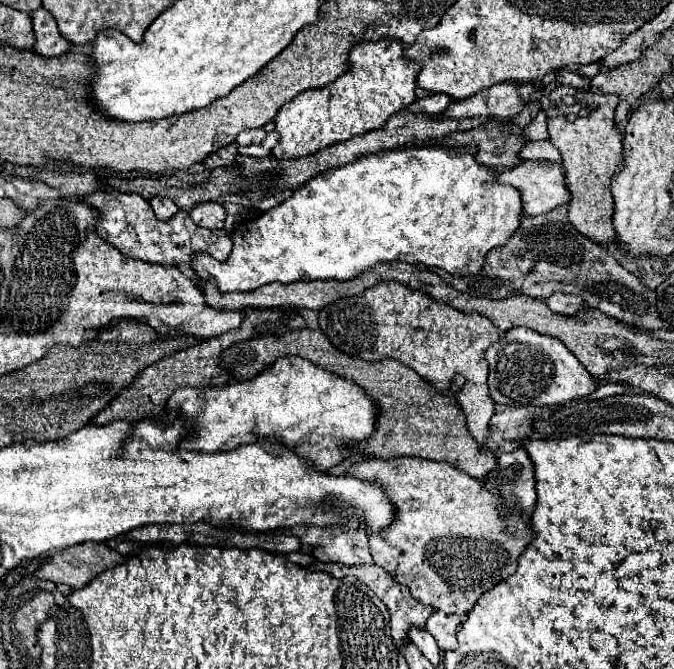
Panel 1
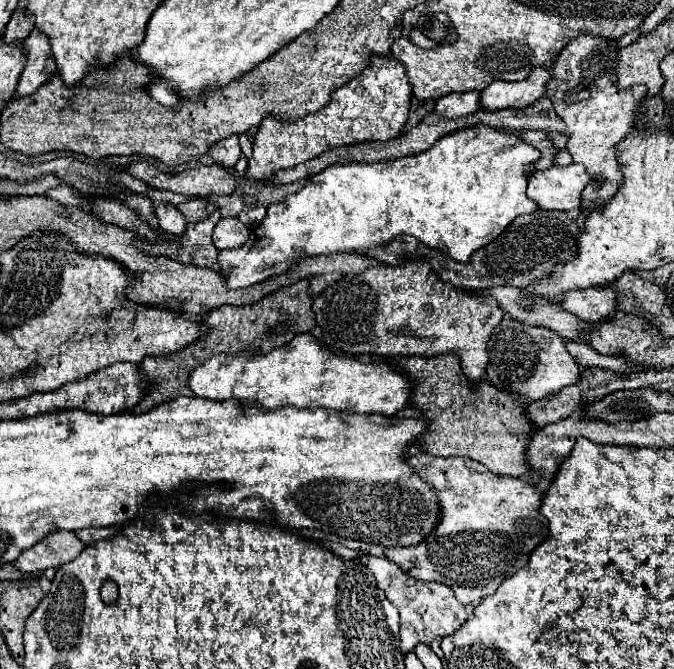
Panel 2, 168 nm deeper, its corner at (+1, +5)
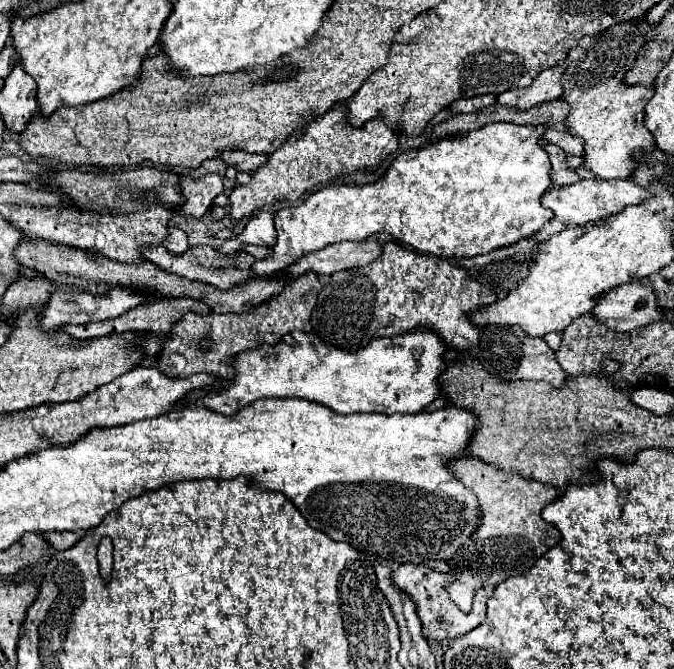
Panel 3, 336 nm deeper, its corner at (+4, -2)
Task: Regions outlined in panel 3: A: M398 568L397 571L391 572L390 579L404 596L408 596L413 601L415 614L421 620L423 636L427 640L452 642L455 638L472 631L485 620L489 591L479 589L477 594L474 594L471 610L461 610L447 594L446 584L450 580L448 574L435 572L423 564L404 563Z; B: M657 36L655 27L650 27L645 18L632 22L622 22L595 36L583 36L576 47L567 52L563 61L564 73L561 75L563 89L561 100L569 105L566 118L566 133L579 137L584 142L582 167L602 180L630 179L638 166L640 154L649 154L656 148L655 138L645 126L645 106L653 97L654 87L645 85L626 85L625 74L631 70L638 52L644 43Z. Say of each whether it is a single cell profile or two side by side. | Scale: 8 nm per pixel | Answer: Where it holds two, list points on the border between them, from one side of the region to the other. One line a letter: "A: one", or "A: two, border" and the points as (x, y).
A: one
B: one

